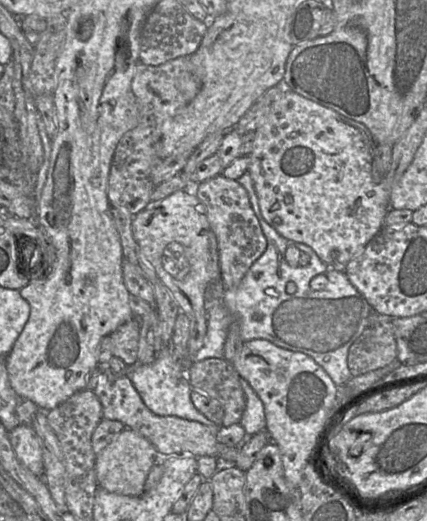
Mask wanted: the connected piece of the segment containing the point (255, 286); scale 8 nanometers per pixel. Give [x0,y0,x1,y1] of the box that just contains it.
[193,172,374,386]

